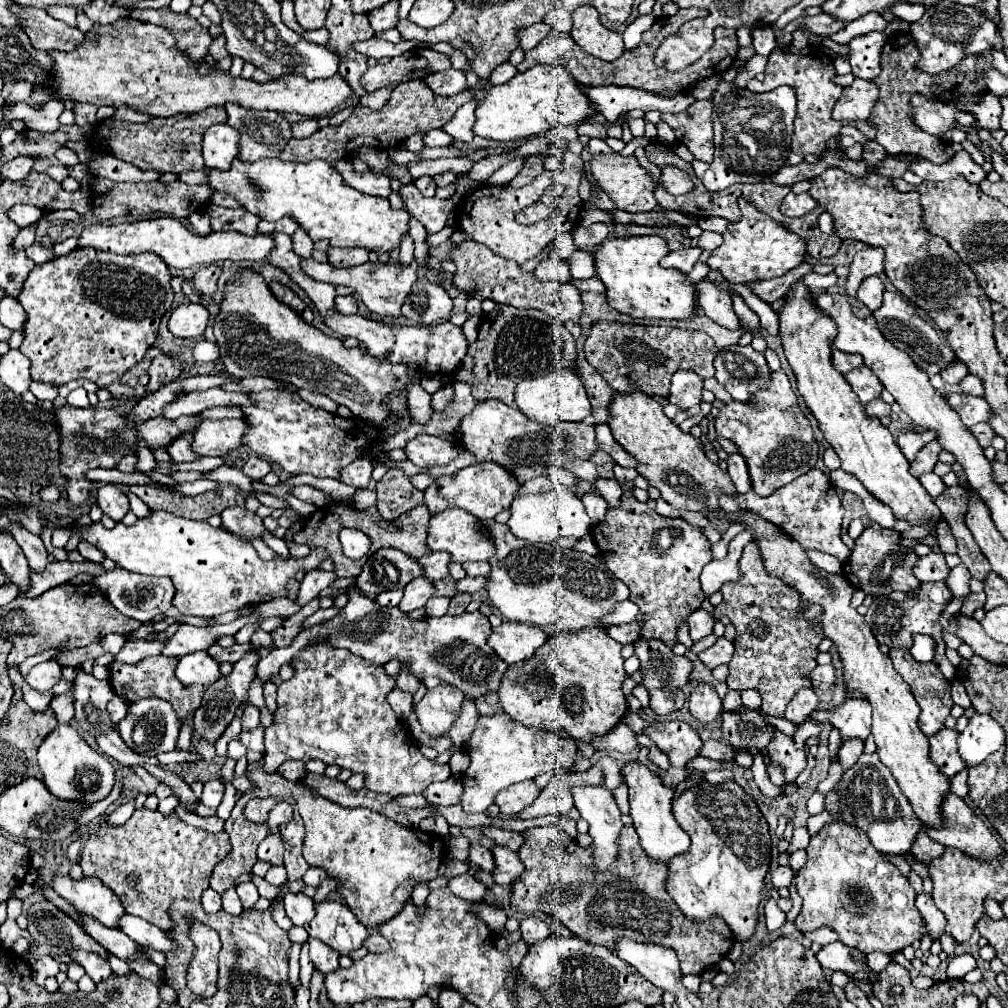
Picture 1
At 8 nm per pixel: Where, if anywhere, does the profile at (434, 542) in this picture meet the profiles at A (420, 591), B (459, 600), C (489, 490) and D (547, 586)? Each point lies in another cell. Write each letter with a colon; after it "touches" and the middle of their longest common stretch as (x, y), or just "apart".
A: apart
B: apart
C: touches (464, 510)
D: touches (492, 540)

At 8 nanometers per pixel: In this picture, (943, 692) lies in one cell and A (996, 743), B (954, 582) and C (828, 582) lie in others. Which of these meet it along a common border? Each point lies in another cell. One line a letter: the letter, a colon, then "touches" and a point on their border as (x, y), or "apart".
A: apart
B: apart
C: touches (912, 694)

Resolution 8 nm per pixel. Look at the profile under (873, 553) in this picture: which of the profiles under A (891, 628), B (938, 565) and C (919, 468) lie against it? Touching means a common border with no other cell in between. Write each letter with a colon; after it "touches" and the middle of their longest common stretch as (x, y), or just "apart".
A: touches (900, 591)
B: touches (914, 573)
C: apart

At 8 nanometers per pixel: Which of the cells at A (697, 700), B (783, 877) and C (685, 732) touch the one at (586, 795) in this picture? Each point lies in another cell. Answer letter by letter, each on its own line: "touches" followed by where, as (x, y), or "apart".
A: apart
B: apart
C: apart

